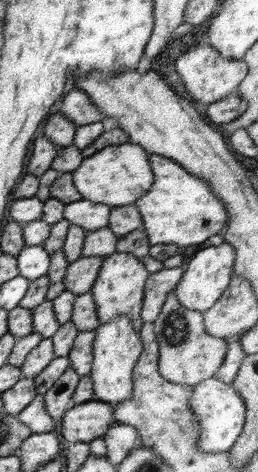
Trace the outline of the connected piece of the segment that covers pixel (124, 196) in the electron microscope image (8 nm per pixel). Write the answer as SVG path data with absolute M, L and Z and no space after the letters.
M132 143L105 146L100 152L87 152L72 175L74 186L84 200L110 207L133 205L150 190L154 179L149 153Z

